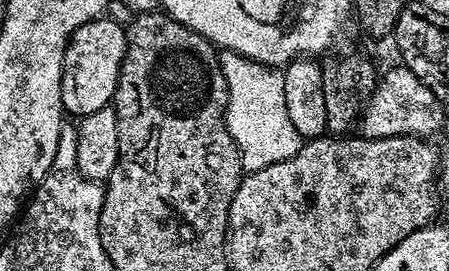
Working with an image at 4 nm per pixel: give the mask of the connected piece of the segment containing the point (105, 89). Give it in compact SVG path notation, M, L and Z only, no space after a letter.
M108 17L95 18L75 29L65 50L61 74L61 105L68 114L90 115L112 104L125 56L125 33L124 26Z

